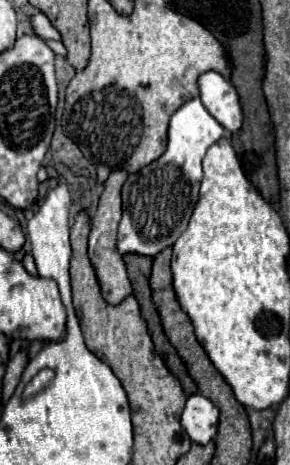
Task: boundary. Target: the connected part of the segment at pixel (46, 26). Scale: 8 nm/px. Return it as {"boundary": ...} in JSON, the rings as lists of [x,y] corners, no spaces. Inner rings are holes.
{"boundary":[[[38,11],[38,13],[32,17],[32,25],[34,25],[34,33],[36,33],[38,37],[42,37],[42,39],[58,39],[58,41],[60,41],[58,29],[48,21],[48,17],[46,17],[44,13]]]}

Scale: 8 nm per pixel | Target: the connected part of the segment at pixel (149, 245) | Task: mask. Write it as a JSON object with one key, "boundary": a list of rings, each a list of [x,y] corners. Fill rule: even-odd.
{"boundary":[[[200,97],[186,101],[170,119],[166,153],[154,163],[128,175],[122,187],[122,221],[118,227],[118,251],[154,257],[160,249],[174,245],[184,233],[198,201],[202,159],[212,143],[224,135],[224,127],[208,113]]]}

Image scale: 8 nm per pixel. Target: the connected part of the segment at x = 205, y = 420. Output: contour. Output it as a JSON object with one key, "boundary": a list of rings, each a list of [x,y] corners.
{"boundary":[[[194,393],[186,401],[180,423],[194,443],[206,445],[218,433],[218,415],[220,411],[212,405],[212,401],[208,401],[202,393]]]}

